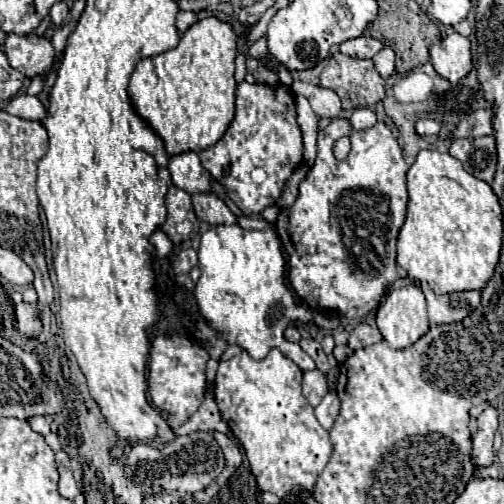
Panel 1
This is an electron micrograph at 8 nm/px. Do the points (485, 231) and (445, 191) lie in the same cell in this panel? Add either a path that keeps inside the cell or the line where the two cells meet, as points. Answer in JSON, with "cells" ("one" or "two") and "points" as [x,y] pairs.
{"cells":"one","points":[[483,232]]}

